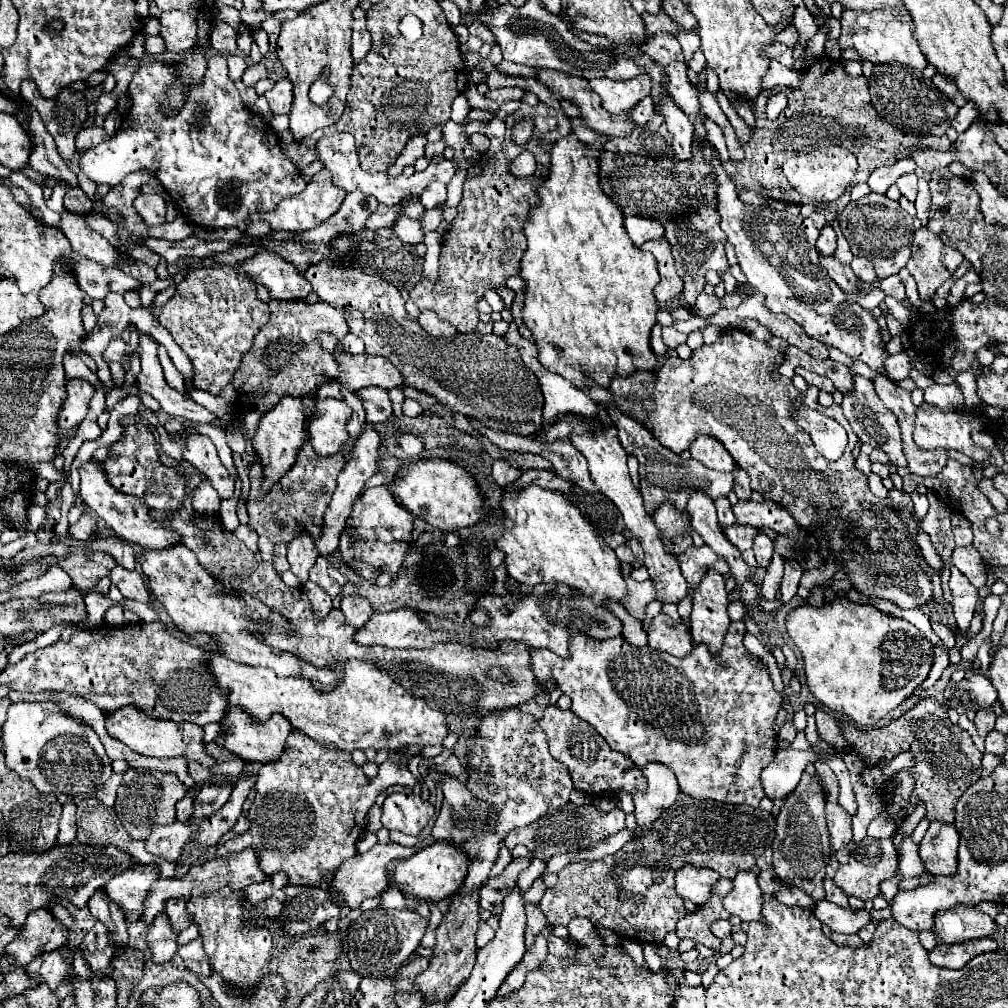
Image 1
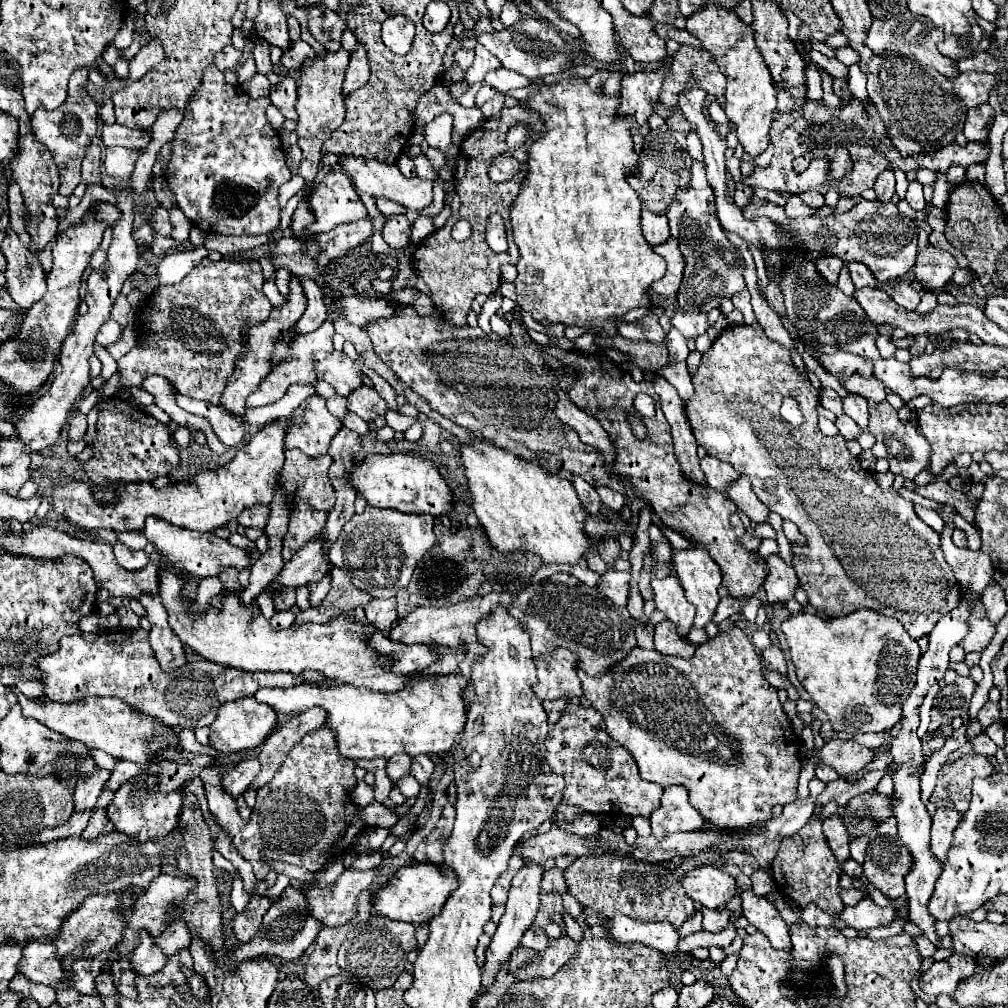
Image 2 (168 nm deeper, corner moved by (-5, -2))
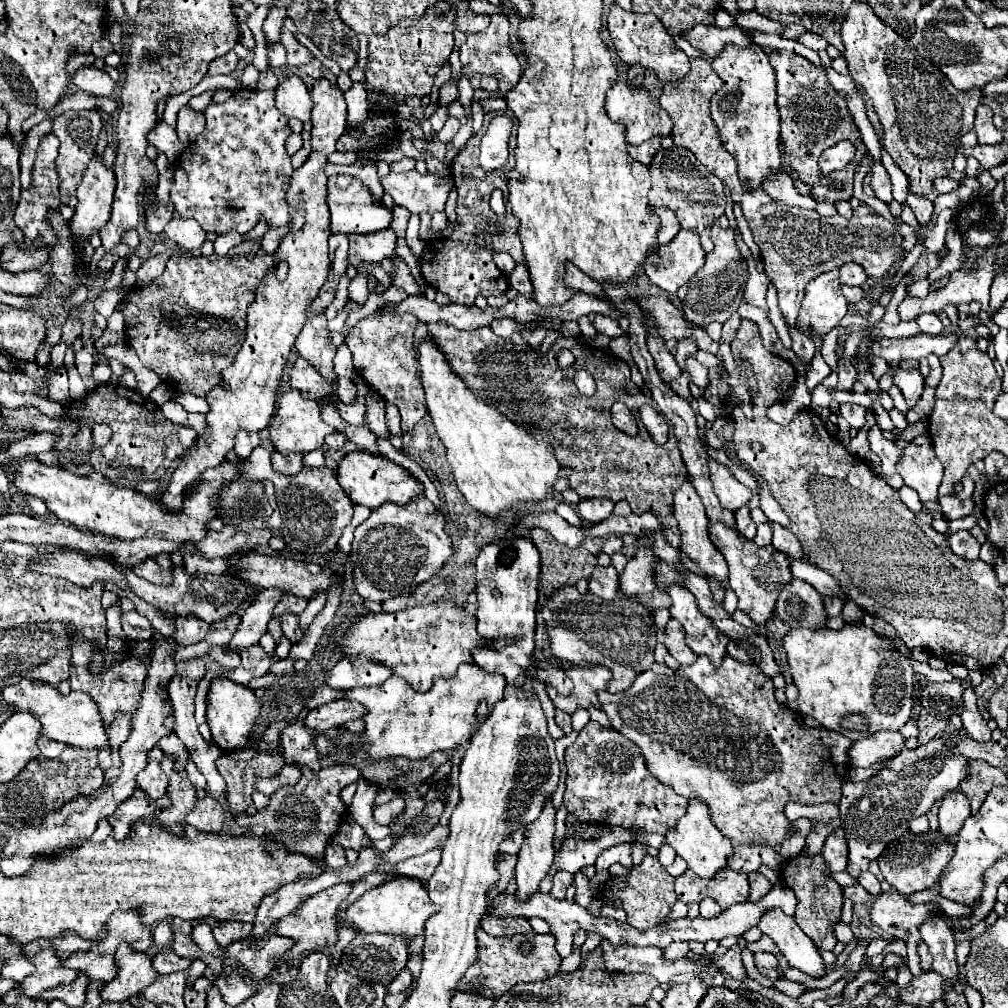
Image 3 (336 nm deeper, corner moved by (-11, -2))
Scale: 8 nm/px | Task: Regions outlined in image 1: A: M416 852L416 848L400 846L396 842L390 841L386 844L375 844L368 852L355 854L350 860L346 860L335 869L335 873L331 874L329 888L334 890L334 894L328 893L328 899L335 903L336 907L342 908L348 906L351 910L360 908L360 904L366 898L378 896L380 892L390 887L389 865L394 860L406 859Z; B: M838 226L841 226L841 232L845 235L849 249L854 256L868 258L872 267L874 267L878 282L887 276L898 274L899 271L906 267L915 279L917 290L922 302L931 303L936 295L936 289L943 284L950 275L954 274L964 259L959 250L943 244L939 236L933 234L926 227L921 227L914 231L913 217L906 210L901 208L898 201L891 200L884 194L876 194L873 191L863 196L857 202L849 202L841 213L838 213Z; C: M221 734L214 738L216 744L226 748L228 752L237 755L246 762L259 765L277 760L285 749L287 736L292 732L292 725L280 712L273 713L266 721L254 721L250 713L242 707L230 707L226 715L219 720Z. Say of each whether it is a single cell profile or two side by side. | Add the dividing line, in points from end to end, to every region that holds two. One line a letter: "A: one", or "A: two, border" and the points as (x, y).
A: one
B: two, border (914, 231), (911, 241), (911, 255), (905, 264), (906, 266)
C: one

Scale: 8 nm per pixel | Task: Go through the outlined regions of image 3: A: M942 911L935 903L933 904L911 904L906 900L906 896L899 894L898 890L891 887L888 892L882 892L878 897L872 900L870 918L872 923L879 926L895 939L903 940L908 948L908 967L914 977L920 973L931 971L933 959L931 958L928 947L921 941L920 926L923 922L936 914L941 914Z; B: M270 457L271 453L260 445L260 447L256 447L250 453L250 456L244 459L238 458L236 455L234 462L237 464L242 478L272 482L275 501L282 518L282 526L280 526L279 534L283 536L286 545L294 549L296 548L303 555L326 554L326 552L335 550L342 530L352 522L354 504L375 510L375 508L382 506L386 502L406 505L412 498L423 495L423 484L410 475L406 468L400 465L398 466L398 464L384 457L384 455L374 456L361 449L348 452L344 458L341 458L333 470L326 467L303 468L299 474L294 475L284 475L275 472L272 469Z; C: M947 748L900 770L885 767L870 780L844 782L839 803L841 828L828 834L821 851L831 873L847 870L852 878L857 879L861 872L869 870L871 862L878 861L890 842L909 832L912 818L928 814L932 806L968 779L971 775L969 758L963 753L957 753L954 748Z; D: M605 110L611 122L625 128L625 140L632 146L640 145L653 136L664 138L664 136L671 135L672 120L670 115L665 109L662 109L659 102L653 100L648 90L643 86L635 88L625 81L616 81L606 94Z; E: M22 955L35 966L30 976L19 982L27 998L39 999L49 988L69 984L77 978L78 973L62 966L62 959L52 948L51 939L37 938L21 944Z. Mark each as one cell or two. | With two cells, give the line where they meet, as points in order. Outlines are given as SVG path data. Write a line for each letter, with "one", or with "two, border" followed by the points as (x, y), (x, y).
A: two, border (920, 940), (917, 943), (917, 954), (919, 957), (919, 968), (922, 972)
B: two, border (332, 471), (335, 473), (339, 486), (353, 504)
C: two, border (841, 826), (847, 846), (847, 869)
D: one
E: one

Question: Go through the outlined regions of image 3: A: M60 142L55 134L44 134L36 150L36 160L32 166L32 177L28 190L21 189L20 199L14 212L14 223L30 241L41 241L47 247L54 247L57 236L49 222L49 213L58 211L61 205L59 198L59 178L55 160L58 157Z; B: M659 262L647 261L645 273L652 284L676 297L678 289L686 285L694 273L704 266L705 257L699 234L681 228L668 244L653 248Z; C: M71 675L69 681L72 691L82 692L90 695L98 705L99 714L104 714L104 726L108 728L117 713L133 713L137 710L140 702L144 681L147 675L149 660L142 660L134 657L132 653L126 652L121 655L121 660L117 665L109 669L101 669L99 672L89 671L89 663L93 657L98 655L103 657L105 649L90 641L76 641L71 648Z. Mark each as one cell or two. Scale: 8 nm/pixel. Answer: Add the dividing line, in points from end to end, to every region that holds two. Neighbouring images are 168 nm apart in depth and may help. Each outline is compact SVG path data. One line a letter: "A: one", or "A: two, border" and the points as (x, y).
A: one
B: one
C: one

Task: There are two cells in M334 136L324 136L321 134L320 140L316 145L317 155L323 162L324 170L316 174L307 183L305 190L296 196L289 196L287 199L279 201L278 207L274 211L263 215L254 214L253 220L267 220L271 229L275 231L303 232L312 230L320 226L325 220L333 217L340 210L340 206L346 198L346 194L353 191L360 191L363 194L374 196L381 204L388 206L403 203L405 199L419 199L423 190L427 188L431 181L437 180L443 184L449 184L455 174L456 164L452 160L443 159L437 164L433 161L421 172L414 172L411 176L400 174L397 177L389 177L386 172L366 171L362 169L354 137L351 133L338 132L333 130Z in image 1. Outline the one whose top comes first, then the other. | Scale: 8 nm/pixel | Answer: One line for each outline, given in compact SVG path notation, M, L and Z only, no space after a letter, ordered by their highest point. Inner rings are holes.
M333 130L332 134L334 136L321 134L320 140L318 140L316 145L317 155L319 155L318 160L323 162L325 165L324 169L330 170L333 184L348 193L360 191L363 194L374 196L381 204L393 206L403 203L405 199L419 199L419 196L421 196L423 190L427 188L431 181L437 180L447 185L450 183L451 178L454 177L456 164L452 160L447 159L443 159L437 164L431 161L425 170L421 172L415 171L411 176L405 176L401 173L400 176L389 177L386 172L371 173L371 171L361 168L355 140L351 133Z
M324 169L307 183L303 192L279 201L278 207L275 207L272 212L267 212L263 215L254 214L252 219L254 221L260 219L267 220L271 229L275 231L298 233L312 230L316 228L316 226L320 226L325 220L328 220L328 218L333 217L333 215L340 210L340 206L344 198L346 198L346 194L348 194L346 190L333 184L330 170Z

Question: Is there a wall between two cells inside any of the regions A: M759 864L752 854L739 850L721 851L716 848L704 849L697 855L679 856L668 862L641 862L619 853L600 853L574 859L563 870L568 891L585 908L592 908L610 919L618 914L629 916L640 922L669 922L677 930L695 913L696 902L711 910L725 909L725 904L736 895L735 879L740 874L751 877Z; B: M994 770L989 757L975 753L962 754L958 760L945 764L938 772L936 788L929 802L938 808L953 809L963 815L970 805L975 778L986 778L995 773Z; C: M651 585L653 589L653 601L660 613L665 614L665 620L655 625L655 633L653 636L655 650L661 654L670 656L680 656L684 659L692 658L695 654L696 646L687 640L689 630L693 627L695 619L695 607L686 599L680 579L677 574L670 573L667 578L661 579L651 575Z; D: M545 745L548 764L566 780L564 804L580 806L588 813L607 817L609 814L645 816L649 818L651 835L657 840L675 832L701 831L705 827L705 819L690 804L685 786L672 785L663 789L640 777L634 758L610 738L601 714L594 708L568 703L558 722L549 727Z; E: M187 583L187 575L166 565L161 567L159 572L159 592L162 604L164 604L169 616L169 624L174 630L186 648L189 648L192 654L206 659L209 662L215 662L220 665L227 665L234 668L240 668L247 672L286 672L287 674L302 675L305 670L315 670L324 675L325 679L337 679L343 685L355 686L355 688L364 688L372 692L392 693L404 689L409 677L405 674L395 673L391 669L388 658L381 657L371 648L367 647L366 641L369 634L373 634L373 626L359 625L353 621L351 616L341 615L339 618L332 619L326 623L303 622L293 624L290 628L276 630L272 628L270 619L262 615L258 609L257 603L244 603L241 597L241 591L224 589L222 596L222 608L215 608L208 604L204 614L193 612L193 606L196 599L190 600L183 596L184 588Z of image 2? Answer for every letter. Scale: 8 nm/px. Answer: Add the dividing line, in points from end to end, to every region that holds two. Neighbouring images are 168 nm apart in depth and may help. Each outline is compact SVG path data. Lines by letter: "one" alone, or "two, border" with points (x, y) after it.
A: two, border (734, 879), (715, 866), (694, 866), (680, 879), (680, 884), (684, 892), (695, 902)
B: one
C: two, border (665, 618), (676, 626), (676, 631), (681, 636), (686, 638)
D: two, border (663, 789), (659, 797), (659, 805), (649, 817)
E: one

